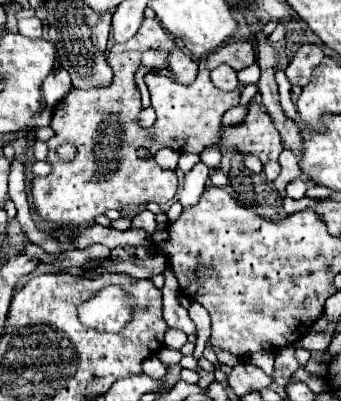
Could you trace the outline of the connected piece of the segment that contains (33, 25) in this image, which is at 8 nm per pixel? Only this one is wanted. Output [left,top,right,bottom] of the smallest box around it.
[17,16,43,38]

